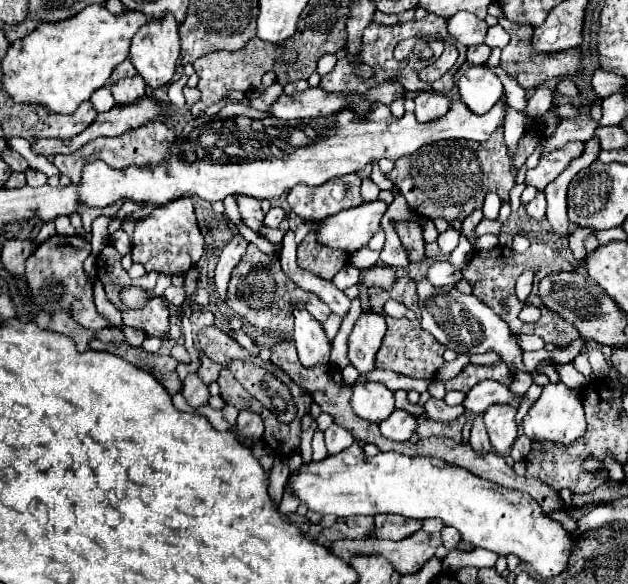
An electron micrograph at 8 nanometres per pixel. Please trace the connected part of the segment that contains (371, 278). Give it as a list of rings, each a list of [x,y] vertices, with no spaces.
[[[369,267],[361,279],[361,283],[365,287],[389,287],[393,285],[393,279],[395,279],[395,269],[393,267]]]

